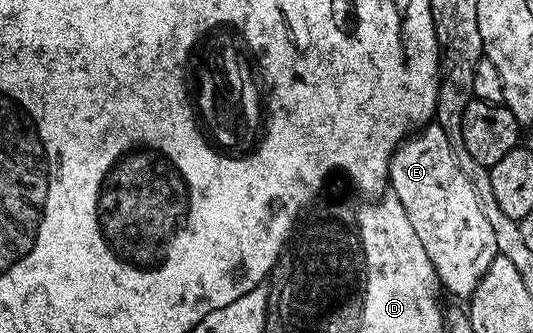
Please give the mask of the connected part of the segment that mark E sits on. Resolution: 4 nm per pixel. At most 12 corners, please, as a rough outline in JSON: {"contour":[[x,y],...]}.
{"contour":[[437,123],[409,136],[391,192],[439,284],[471,298],[494,230]]}

